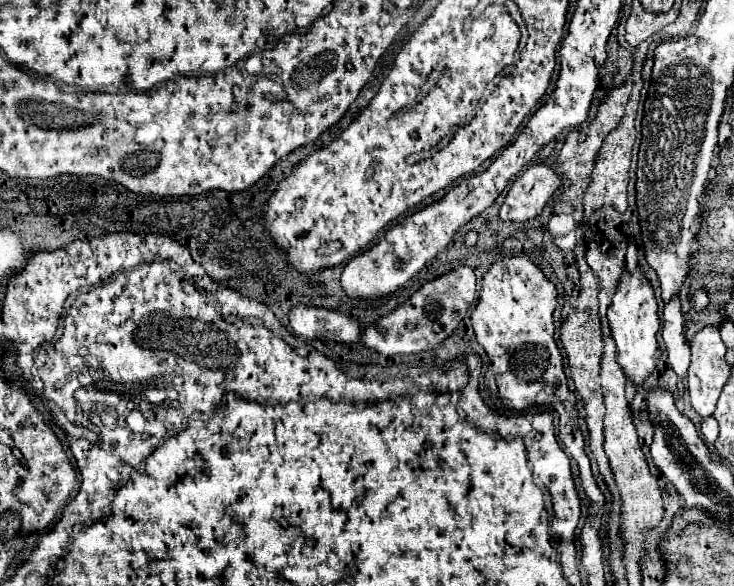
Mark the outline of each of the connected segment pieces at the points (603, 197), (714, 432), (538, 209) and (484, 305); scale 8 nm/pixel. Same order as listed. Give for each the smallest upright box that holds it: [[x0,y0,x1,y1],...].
[[584,85,642,215],[700,415,718,445],[500,165,564,221],[470,255,590,475]]

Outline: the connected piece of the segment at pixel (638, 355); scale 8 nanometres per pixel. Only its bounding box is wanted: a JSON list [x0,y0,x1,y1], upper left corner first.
[608,267,660,385]

